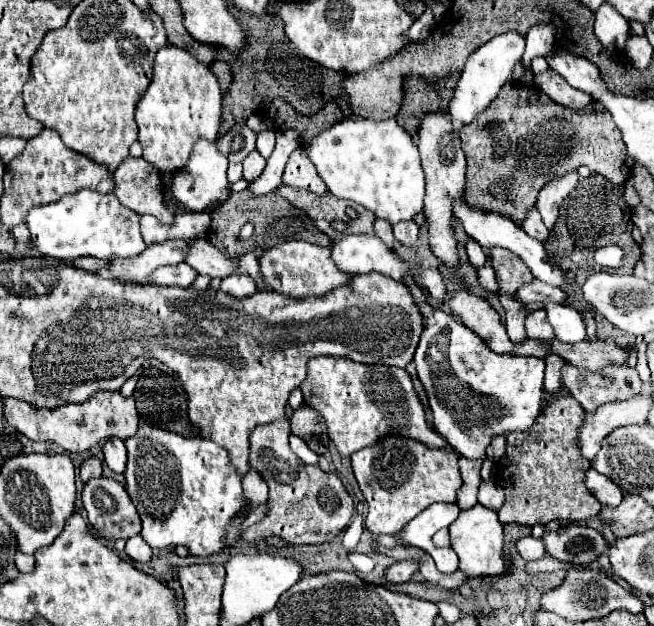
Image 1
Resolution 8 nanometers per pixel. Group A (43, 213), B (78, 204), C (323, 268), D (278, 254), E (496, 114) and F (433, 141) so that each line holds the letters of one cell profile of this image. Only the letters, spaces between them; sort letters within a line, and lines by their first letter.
A B
C D
E
F

